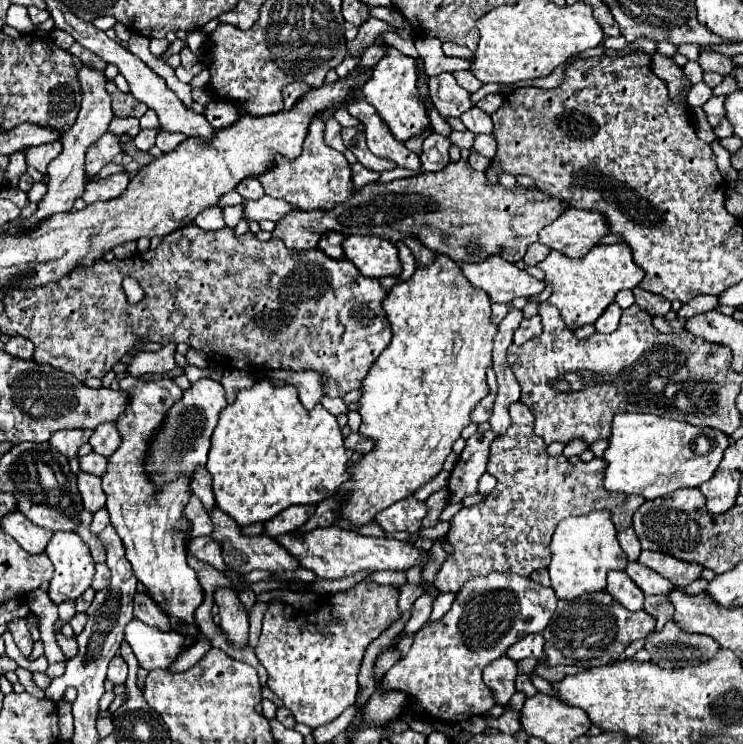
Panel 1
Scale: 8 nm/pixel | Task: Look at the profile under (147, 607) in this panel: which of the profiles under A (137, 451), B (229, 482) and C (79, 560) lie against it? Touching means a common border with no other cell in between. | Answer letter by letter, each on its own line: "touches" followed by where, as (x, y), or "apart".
A: touches (161, 607)
B: apart
C: apart

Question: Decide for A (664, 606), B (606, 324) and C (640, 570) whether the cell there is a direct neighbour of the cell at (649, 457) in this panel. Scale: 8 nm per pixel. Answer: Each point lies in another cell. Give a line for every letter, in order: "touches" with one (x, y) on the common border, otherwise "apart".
A: apart
B: apart
C: apart

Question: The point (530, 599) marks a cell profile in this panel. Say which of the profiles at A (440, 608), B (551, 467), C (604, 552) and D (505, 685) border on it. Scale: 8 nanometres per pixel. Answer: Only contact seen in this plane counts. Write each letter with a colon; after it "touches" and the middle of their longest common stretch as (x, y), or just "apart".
A: touches (446, 612)
B: touches (493, 573)
C: touches (554, 592)
D: touches (485, 681)

